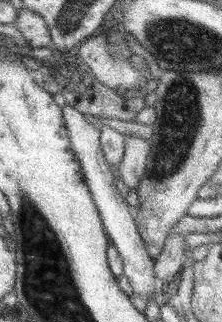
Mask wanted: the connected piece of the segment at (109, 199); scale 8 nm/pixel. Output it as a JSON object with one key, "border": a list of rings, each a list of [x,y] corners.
{"border":[[[64,106],[65,122],[69,131],[72,149],[80,161],[82,171],[85,172],[86,183],[89,184],[90,191],[97,204],[98,211],[101,213],[105,230],[107,231],[113,246],[119,251],[124,260],[124,273],[127,277],[133,292],[146,297],[152,298],[154,292],[154,274],[153,259],[150,257],[144,238],[141,236],[137,221],[134,220],[133,212],[124,197],[120,195],[120,190],[116,187],[116,177],[110,169],[108,161],[105,160],[103,150],[101,149],[101,131],[94,127],[86,115],[78,111],[75,107]]]}

